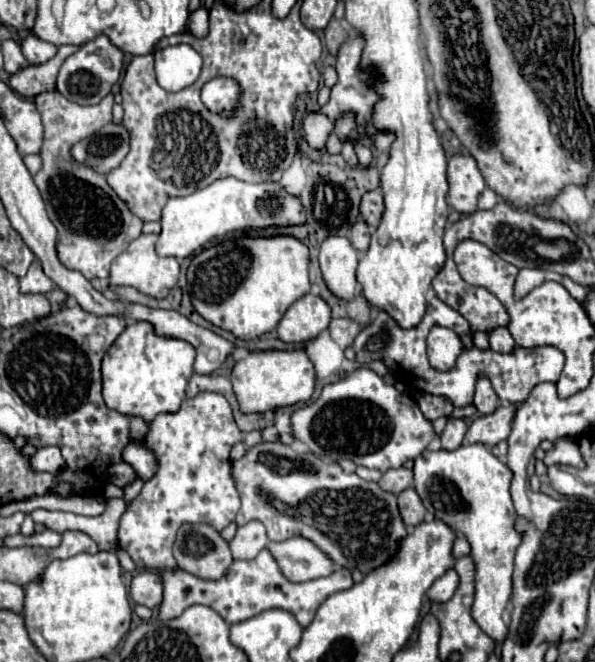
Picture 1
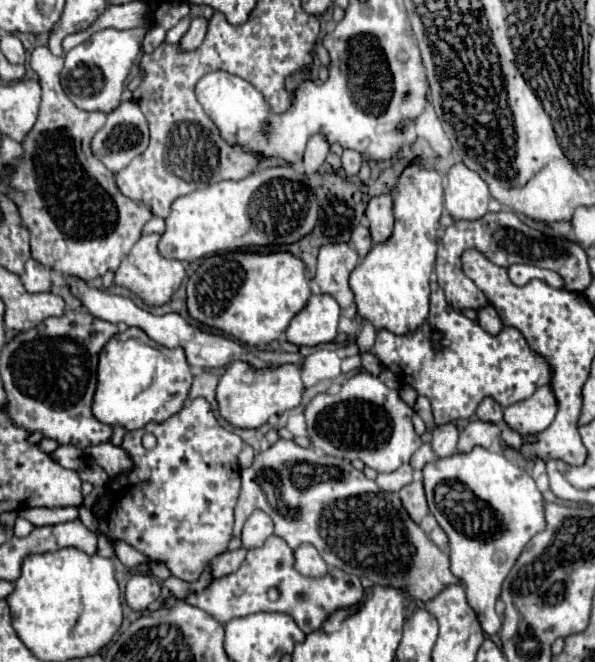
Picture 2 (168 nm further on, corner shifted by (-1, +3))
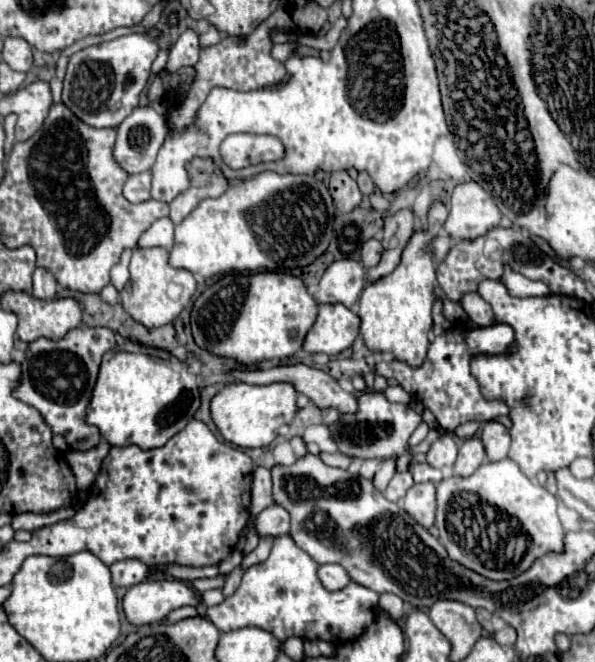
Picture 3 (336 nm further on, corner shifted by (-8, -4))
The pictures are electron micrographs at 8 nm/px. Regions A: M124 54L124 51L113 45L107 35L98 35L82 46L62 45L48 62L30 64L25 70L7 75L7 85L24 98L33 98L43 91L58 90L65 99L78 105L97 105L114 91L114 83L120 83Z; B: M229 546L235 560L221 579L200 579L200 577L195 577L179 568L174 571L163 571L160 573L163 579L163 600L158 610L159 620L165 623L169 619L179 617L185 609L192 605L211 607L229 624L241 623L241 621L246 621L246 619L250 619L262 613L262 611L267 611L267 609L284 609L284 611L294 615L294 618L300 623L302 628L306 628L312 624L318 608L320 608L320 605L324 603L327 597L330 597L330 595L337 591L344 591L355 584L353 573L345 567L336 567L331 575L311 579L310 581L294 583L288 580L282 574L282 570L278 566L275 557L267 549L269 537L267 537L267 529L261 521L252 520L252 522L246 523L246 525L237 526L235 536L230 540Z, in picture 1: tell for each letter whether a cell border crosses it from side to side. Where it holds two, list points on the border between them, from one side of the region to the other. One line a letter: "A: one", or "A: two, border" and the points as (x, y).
A: two, border (80, 48), (74, 51), (59, 66), (54, 83), (55, 89)
B: two, border (266, 548), (264, 547), (251, 559), (235, 560)

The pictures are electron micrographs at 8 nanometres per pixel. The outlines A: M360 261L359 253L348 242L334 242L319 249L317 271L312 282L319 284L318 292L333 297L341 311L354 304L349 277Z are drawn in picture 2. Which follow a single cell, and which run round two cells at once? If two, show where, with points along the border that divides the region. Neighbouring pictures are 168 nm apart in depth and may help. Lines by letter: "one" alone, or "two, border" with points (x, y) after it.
A: one

